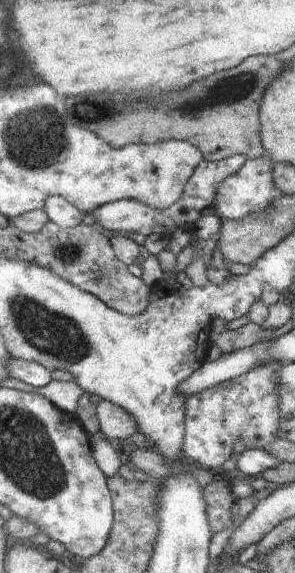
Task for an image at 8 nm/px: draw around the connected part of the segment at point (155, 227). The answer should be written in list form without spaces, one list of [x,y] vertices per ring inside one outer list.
[[[233,155],[228,157],[228,159],[224,159],[224,161],[200,161],[196,165],[192,175],[190,175],[190,179],[184,185],[184,191],[182,191],[180,199],[172,203],[172,207],[156,211],[156,208],[148,207],[148,204],[138,203],[136,200],[120,200],[107,203],[102,207],[96,208],[94,211],[90,211],[90,215],[96,219],[95,225],[103,229],[107,234],[130,236],[132,233],[138,233],[147,236],[162,233],[162,235],[168,235],[168,233],[174,233],[175,229],[194,232],[194,222],[196,219],[200,219],[202,215],[208,215],[209,212],[212,215],[216,214],[213,211],[213,195],[216,193],[216,187],[224,179],[228,179],[229,175],[236,173],[244,165],[245,161],[246,159],[242,155]]]

